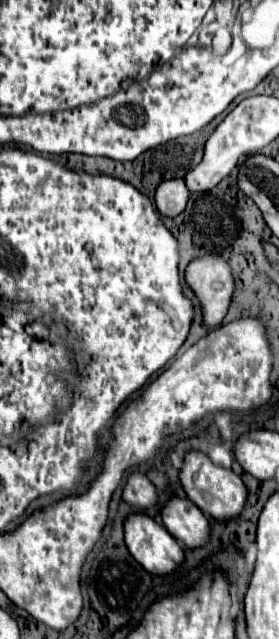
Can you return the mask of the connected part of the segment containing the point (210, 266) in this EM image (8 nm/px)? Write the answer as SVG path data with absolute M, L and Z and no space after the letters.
M206 253L186 267L186 283L202 301L204 323L208 327L220 325L236 285L230 263L218 253Z

